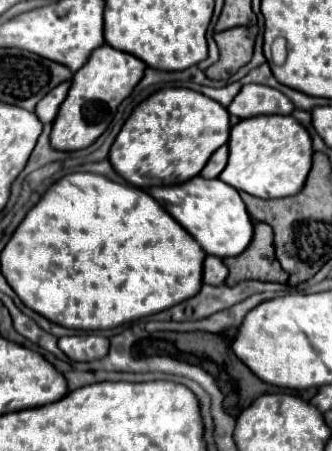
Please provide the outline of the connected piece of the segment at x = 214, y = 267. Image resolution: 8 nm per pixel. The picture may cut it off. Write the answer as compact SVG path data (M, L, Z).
M207 255L205 259L205 267L203 267L203 283L211 283L211 285L223 285L227 279L227 267L225 263L215 257L215 255Z

